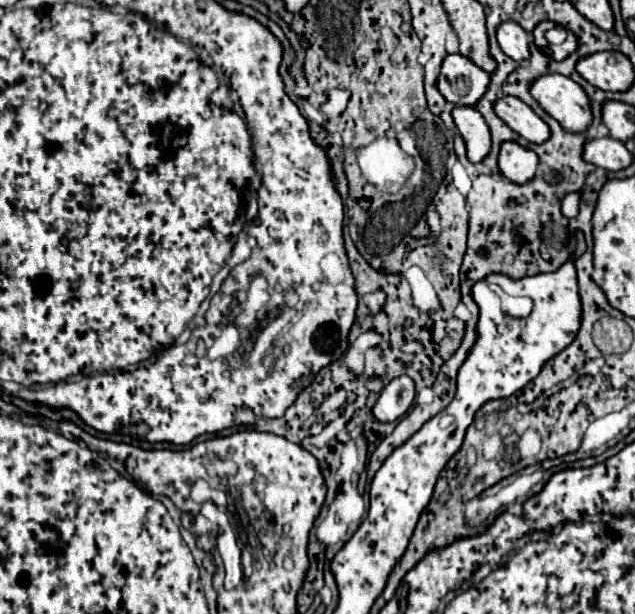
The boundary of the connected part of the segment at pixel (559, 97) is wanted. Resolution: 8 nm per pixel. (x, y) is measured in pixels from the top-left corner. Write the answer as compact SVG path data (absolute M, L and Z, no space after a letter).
M563 74L539 76L531 86L531 94L565 132L585 132L591 126L593 112L589 96L571 78Z

